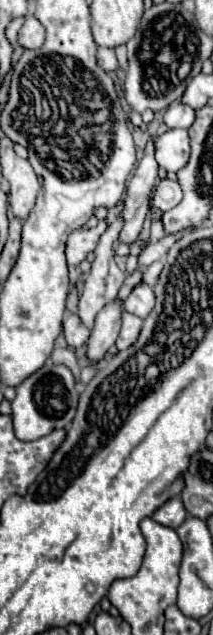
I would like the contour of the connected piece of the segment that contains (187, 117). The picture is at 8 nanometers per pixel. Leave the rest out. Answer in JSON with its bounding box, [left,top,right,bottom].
[165,104,195,128]

